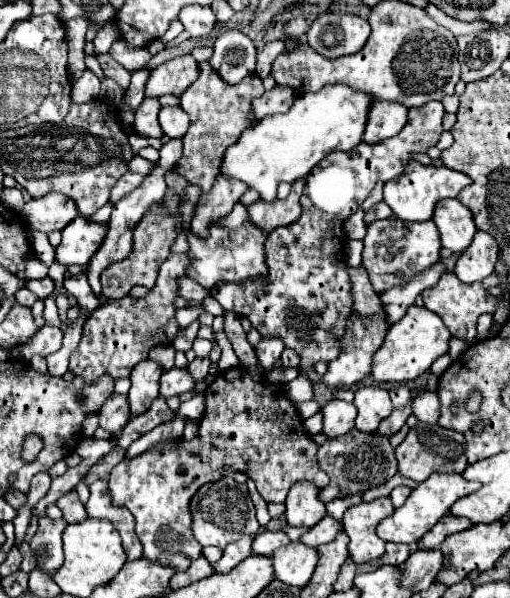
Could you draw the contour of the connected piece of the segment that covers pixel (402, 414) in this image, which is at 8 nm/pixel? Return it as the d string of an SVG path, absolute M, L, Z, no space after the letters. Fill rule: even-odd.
M410 401L406 407L394 409L392 415L380 423L378 433L382 433L382 435L390 435L390 437L392 437L392 435L406 423L406 419L410 417L410 413L412 413L412 401Z

